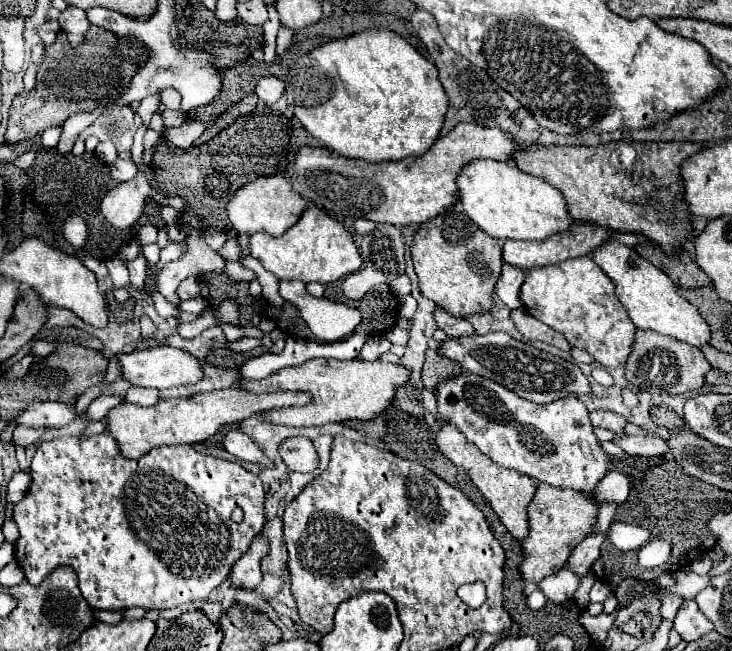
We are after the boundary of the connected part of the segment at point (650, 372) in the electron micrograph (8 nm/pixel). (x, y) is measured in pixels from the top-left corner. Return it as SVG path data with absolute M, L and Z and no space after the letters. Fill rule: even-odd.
M636 330L634 346L626 362L626 378L638 388L652 392L668 392L668 394L684 394L690 390L700 390L704 384L704 376L712 366L706 362L700 348L684 344L676 338L662 336L652 330Z

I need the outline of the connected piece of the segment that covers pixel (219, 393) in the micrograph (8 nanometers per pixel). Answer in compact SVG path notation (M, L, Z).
M236 388L200 392L188 398L166 398L158 400L154 406L130 406L120 404L106 414L106 434L110 434L120 448L124 458L140 458L152 448L162 444L194 444L202 442L208 436L216 434L216 430L224 424L240 422L248 416L270 408L286 408L286 406L304 406L310 400L308 394L298 392L274 392L274 394L252 394Z

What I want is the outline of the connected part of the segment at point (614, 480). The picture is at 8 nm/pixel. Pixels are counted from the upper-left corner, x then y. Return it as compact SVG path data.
M608 472L596 486L594 494L592 494L594 502L598 506L606 504L606 502L614 502L614 504L622 504L628 498L628 478L624 472Z

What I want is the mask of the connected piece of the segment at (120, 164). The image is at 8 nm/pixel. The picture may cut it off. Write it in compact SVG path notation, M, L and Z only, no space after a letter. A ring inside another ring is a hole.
M114 160L110 164L110 176L116 178L118 182L124 182L124 180L130 180L136 176L136 166L132 160Z

